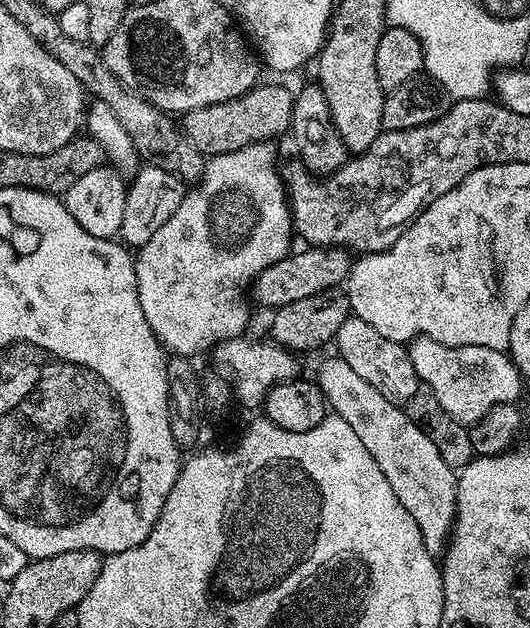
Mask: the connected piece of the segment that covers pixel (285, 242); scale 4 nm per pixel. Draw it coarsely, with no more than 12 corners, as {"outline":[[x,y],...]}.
{"outline":[[276,146],[211,157],[134,256],[169,353],[237,339],[289,255]]}

